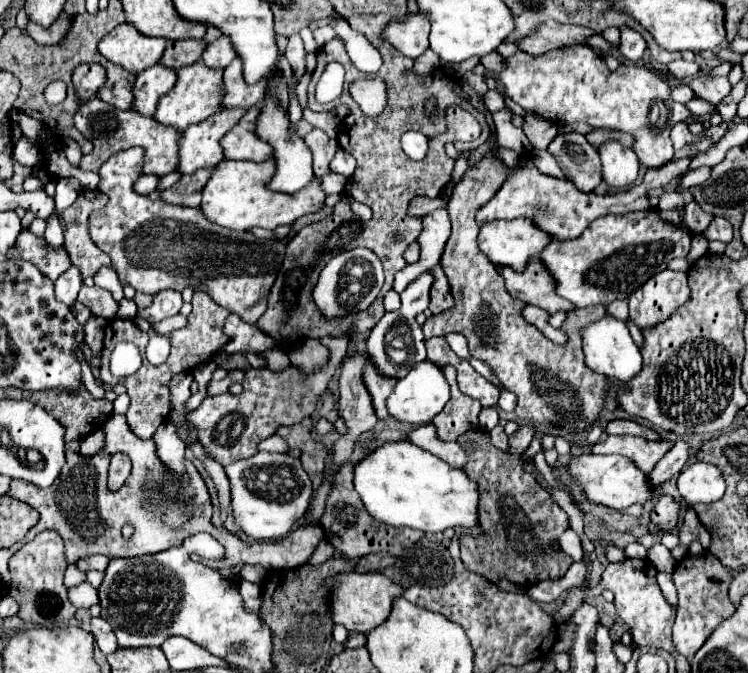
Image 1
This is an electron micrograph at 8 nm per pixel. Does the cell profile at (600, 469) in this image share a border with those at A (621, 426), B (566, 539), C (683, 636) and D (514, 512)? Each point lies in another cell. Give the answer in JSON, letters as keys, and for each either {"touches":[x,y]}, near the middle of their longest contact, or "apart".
{"A":"apart","B":"apart","C":"apart","D":"apart"}

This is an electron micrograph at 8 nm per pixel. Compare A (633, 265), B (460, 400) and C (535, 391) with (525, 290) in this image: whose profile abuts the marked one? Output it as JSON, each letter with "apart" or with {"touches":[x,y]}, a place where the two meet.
{"A":{"touches":[555,284]},"B":"apart","C":{"touches":[507,289]}}

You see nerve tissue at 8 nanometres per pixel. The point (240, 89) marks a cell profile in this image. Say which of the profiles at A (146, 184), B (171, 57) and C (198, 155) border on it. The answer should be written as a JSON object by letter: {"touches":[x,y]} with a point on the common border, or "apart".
{"A":"apart","B":"apart","C":{"touches":[234,107]}}

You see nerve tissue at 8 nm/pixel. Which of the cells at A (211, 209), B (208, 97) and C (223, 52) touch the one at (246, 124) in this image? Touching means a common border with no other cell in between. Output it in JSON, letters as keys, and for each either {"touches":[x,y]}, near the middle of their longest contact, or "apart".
{"A":{"touches":[248,160]},"B":"apart","C":"apart"}

